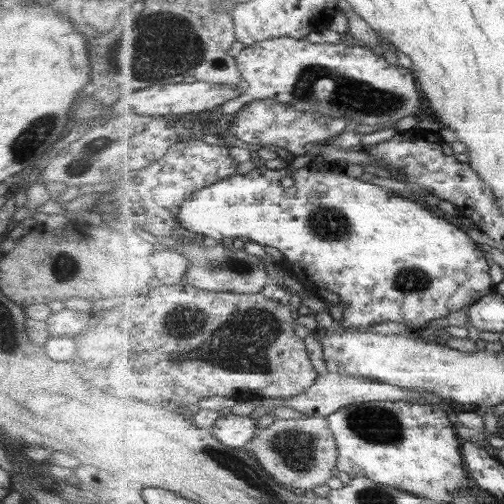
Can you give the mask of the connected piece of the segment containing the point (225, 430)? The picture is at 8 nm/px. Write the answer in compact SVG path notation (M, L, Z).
M230 414L222 417L211 429L214 436L229 448L244 449L249 440L253 441L258 432L257 420L251 416Z

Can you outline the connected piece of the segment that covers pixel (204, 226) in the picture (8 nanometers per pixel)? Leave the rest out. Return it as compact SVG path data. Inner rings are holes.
M264 166L255 167L252 171L249 171L243 176L239 174L219 180L213 185L203 187L201 190L197 190L187 197L187 201L183 202L181 209L179 209L179 224L181 227L199 234L201 236L211 236L216 239L217 242L228 242L230 239L239 238L243 242L253 241L262 246L271 246L280 251L287 262L291 262L292 266L289 268L295 278L301 280L312 281L315 286L330 290L339 296L339 300L343 304L347 304L345 309L342 309L344 319L341 319L341 325L349 328L349 330L366 329L375 324L381 324L381 322L399 322L405 326L419 331L423 329L423 326L427 326L431 320L439 320L439 318L445 318L452 312L461 310L465 307L469 307L485 298L496 286L494 278L490 275L490 261L483 253L483 250L479 249L479 244L475 243L475 240L458 228L457 225L447 222L447 219L439 218L435 213L429 212L427 208L423 208L421 204L402 198L399 195L393 194L388 189L381 188L381 186L372 184L370 180L357 180L357 178L349 178L341 172L340 166L305 166L293 171L293 168L286 166L283 169L271 170ZM286 176L290 176L294 184L290 187L283 186L281 181Z

